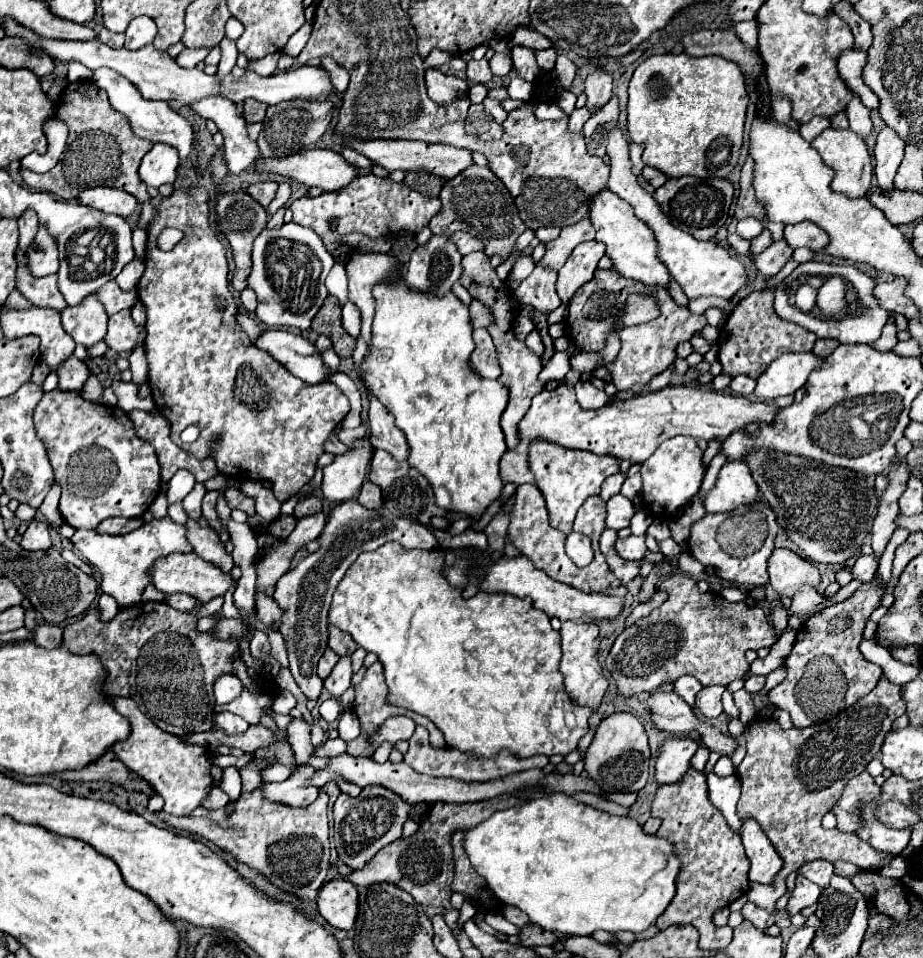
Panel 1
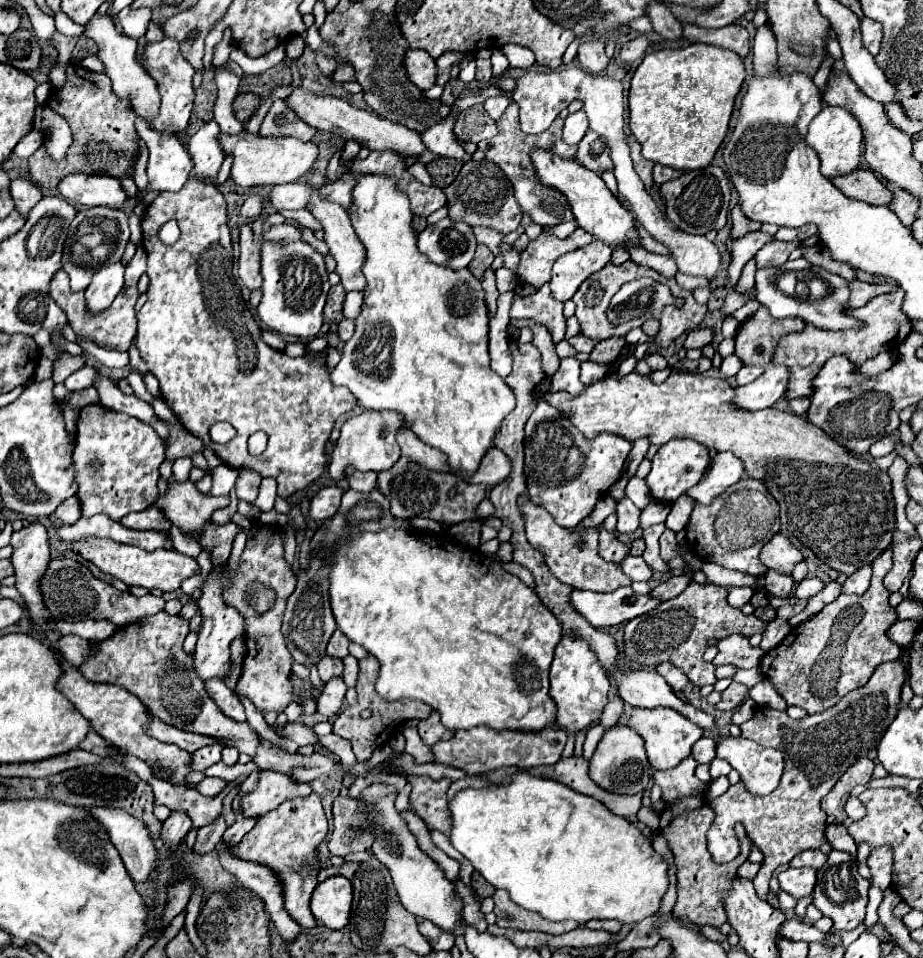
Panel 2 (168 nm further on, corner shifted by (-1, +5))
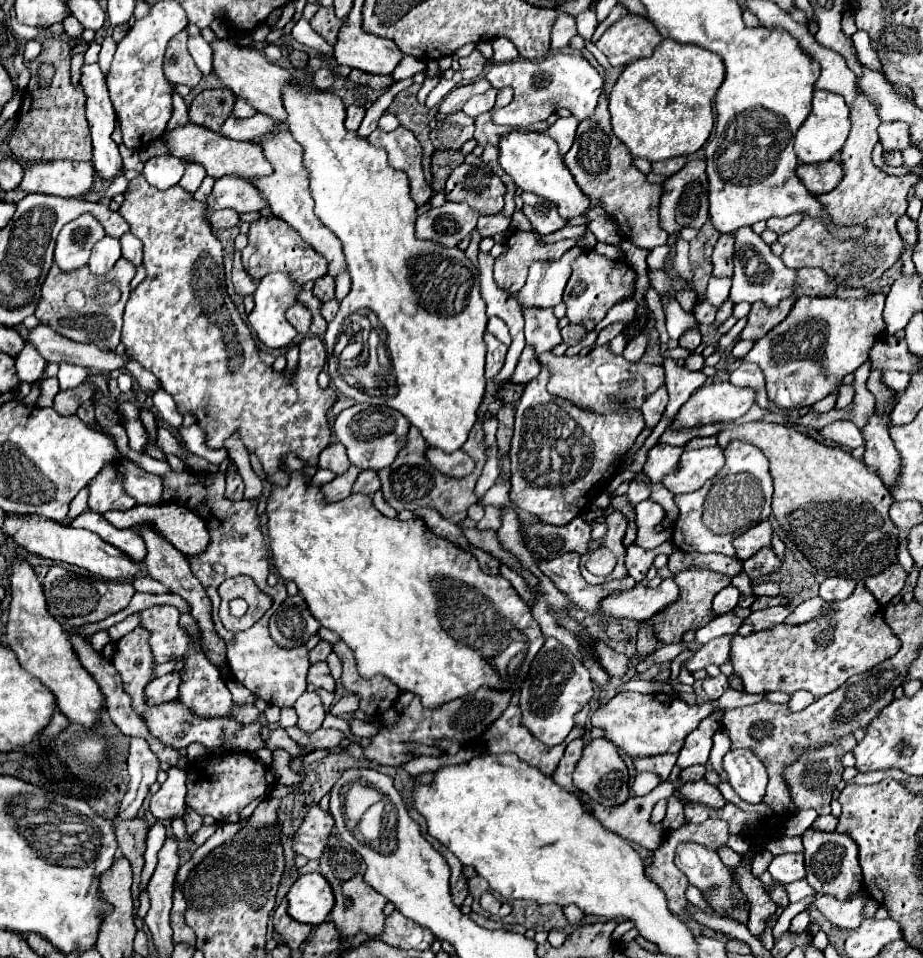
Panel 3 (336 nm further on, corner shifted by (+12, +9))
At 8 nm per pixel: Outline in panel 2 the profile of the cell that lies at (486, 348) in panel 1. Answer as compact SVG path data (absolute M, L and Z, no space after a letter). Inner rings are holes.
M504 292L498 298L498 308L494 318L490 320L490 366L496 374L500 374L502 378L506 378L512 370L512 354L510 354L510 340L506 334L506 326L510 322L508 310L510 310L510 302L512 302L514 292Z

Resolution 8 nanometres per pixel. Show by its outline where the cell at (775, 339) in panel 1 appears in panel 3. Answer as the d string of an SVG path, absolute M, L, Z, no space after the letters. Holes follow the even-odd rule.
M785 298L779 306L775 308L769 308L761 302L753 304L751 306L751 312L747 316L747 326L743 328L743 332L739 334L739 340L759 340L763 338L771 328L777 326L779 320L785 320L791 306L793 306L793 300L795 298Z

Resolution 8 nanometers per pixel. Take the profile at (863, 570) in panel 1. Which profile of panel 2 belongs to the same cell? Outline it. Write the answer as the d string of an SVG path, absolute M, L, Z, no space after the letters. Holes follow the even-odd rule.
M864 566L864 570L858 570L856 574L848 576L848 580L842 584L842 594L864 594L870 586L870 578L872 578L872 568Z

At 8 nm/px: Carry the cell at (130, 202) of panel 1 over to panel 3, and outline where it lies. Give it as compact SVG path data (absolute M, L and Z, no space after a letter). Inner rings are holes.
M53 160L45 164L29 164L21 180L21 190L53 194L61 198L81 198L93 192L95 168L87 162Z

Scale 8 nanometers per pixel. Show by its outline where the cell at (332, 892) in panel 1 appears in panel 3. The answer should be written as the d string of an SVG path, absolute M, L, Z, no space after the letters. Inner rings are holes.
M311 872L295 880L287 894L287 900L289 916L293 916L297 922L319 926L327 920L335 896L331 884L319 872Z

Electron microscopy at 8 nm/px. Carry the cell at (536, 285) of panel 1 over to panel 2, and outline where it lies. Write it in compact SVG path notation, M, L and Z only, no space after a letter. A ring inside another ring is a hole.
M544 284L540 290L526 296L524 300L512 300L510 318L528 318L536 324L546 326L554 344L564 340L566 318L562 314L562 304L552 298L548 284Z

